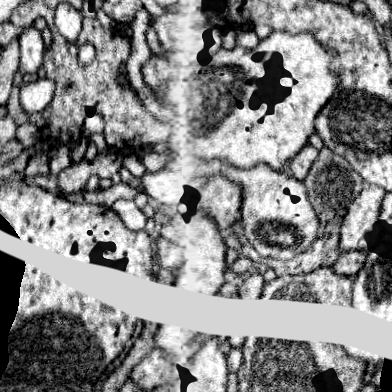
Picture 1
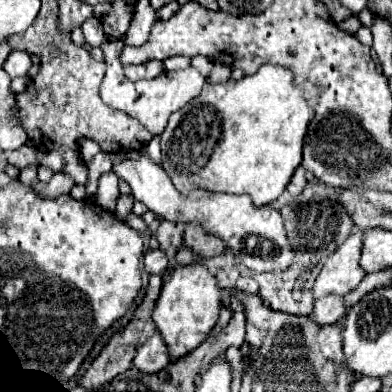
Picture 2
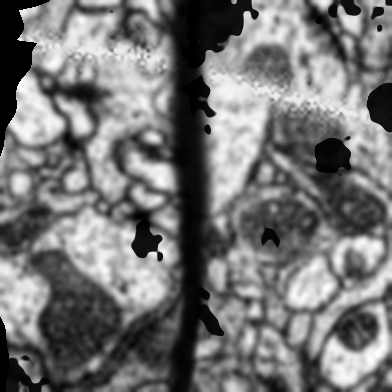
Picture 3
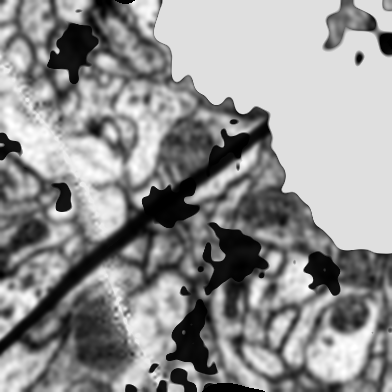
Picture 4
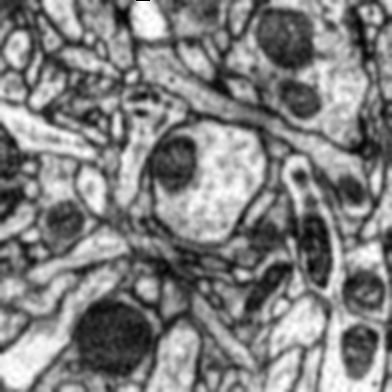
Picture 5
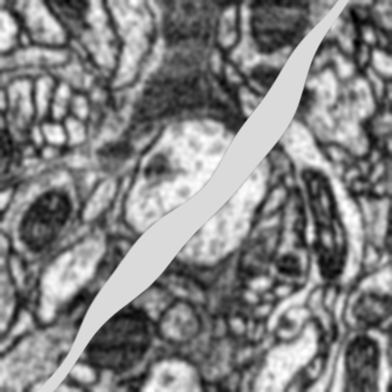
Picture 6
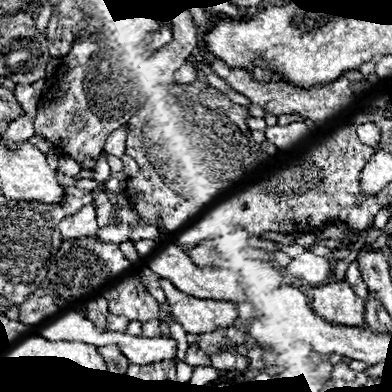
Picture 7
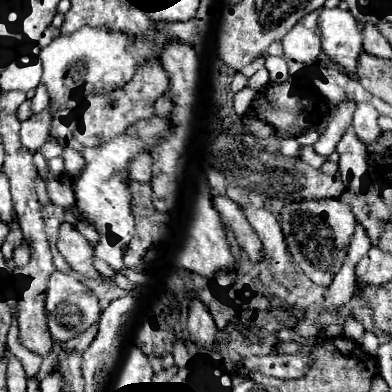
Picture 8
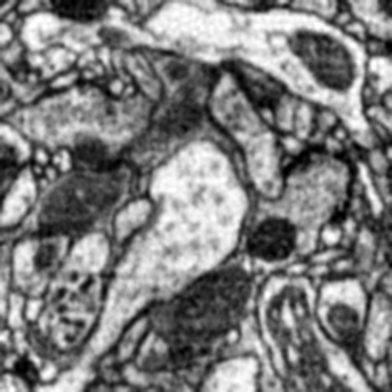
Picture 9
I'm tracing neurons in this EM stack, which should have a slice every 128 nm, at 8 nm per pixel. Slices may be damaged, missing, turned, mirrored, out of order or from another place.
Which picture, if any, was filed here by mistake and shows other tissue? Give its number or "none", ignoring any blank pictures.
7

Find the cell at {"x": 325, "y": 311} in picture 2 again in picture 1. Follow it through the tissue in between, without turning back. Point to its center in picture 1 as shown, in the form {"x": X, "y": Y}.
{"x": 348, "y": 264}

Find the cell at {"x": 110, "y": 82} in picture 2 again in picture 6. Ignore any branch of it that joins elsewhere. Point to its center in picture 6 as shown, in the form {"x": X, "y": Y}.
{"x": 100, "y": 202}

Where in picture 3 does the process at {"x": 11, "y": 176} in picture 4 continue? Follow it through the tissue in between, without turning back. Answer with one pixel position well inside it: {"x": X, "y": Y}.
{"x": 36, "y": 159}

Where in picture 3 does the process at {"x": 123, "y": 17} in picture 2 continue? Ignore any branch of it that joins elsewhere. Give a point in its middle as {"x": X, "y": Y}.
{"x": 138, "y": 27}

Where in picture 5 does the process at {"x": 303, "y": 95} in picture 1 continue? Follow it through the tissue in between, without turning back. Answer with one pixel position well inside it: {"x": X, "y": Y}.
{"x": 205, "y": 173}

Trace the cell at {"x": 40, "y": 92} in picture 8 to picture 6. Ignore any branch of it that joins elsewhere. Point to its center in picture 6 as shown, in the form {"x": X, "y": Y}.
{"x": 378, "y": 84}

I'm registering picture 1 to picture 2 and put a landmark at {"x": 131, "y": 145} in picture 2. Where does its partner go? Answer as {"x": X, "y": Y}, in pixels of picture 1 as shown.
{"x": 136, "y": 143}

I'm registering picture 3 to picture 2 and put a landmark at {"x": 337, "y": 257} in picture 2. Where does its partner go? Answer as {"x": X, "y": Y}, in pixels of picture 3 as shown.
{"x": 322, "y": 257}

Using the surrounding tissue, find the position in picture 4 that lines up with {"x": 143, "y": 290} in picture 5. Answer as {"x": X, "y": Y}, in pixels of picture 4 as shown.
{"x": 121, "y": 263}

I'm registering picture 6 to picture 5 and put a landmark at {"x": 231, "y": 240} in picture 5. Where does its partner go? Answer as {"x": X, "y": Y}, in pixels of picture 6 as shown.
{"x": 237, "y": 245}

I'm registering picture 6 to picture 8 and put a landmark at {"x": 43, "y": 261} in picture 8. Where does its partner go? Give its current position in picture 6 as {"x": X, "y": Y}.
{"x": 390, "y": 266}

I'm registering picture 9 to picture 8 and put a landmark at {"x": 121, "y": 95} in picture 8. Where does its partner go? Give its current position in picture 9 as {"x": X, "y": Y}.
{"x": 290, "y": 90}

